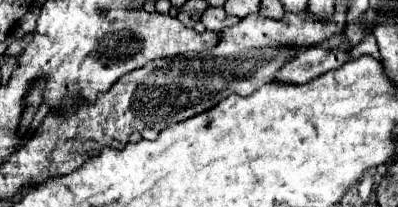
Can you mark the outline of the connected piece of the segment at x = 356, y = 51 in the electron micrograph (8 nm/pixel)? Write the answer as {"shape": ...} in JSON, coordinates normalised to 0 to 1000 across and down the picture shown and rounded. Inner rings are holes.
{"shape":[[[920,145],[915,193],[882,242],[882,271],[889,275],[887,285],[897,285],[915,261],[932,266],[952,295],[957,290],[945,188],[927,145]]]}

